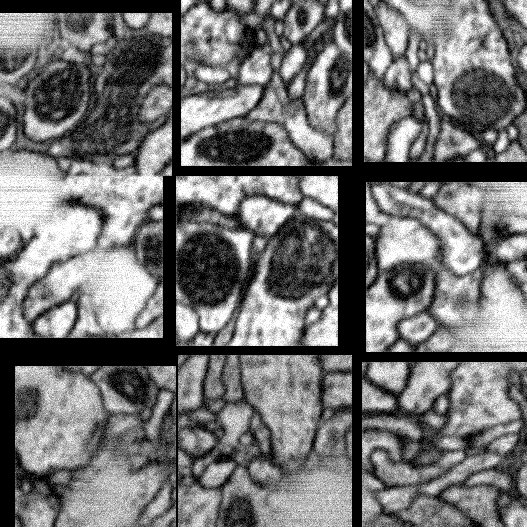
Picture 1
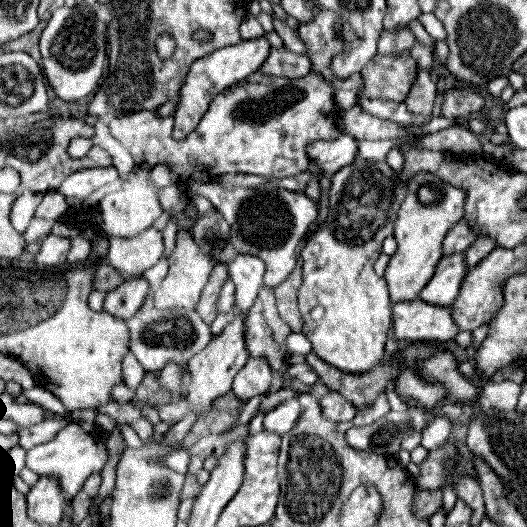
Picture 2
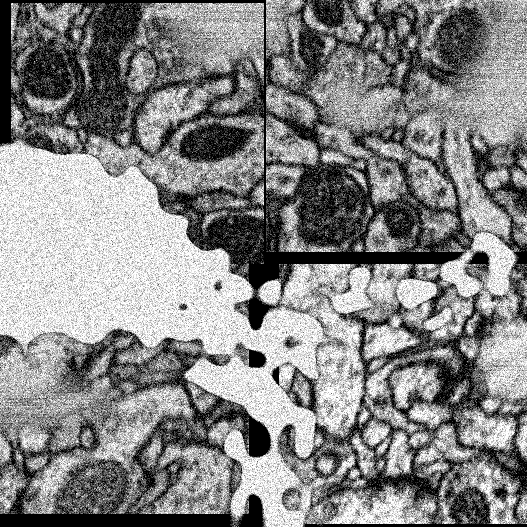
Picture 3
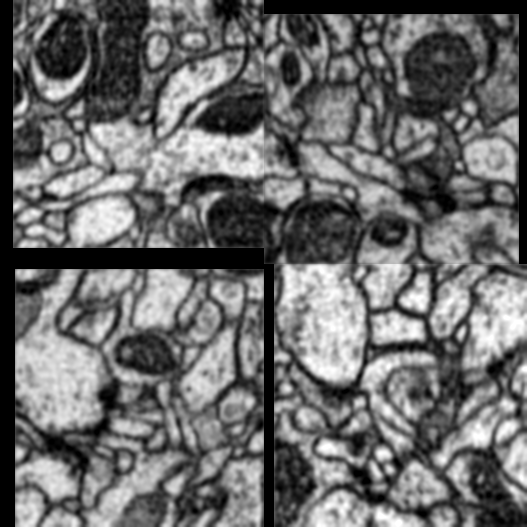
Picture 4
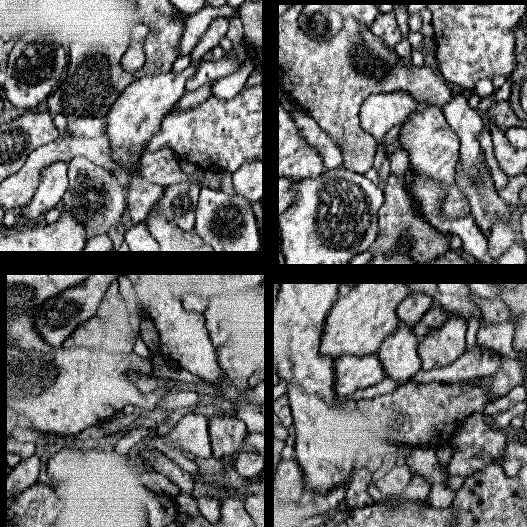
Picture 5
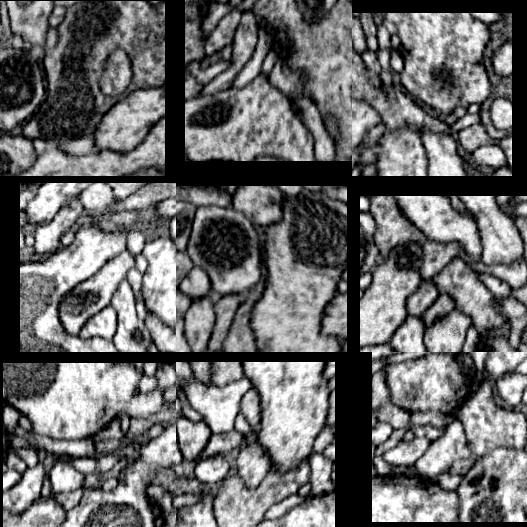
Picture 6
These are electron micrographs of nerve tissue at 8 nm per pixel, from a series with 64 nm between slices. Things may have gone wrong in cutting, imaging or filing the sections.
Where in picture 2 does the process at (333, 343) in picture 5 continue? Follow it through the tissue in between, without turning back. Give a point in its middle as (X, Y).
(422, 222)

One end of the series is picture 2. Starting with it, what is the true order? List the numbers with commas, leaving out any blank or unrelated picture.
2, 4, 1, 3, 6, 5

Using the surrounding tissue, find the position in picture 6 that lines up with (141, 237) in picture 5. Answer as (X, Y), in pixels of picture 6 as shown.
(159, 251)

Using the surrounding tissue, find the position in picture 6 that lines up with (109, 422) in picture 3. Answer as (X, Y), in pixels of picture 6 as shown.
(129, 465)

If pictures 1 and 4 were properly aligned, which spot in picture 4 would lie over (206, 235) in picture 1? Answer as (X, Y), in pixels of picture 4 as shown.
(233, 199)

